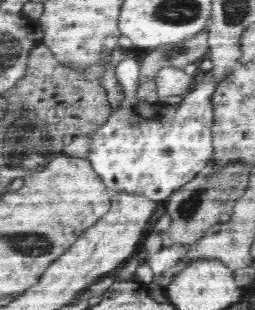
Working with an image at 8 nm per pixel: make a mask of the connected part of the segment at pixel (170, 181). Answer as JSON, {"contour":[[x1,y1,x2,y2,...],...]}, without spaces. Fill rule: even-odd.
{"contour":[[127,55,117,64,115,75,123,87,123,105,115,111,111,110,107,122,91,132,91,152,87,159,93,170,108,189,116,193,135,192,146,196,156,203,168,200,169,196,193,180,207,166,212,158,211,125,213,124,213,93,216,91,216,82,210,74,203,73,199,82,194,82,193,88,183,95,184,100,177,106,168,109,160,108,157,104,143,103,136,97,138,78,140,75,141,56]]}

